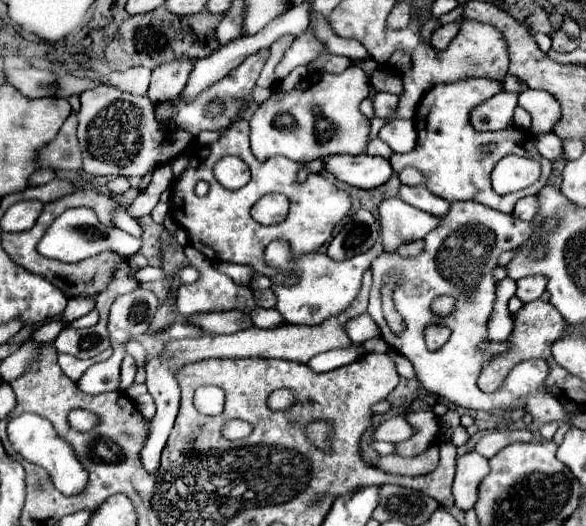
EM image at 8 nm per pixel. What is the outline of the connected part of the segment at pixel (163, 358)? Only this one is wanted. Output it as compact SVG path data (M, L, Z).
M367 270L363 275L363 283L361 283L361 291L359 295L351 301L351 305L341 311L339 315L327 319L323 325L315 325L315 327L305 327L305 325L285 325L285 327L277 327L277 331L261 331L257 327L249 327L231 335L201 335L195 339L181 339L181 341L167 341L163 345L163 349L155 355L151 355L149 365L147 365L147 389L155 399L157 405L157 415L151 421L151 435L147 439L145 449L141 451L141 461L143 467L147 471L155 471L159 467L159 455L167 443L167 437L173 429L175 417L177 417L177 409L179 409L179 387L175 381L175 371L177 367L191 363L191 361L199 361L199 359L245 359L245 357L275 357L275 359L289 359L289 361L297 361L297 363L307 363L313 355L323 353L323 351L331 351L331 349L347 349L353 343L349 341L349 337L345 335L343 323L347 319L351 319L353 315L361 315L367 311L369 304L369 295L371 288L371 271Z

